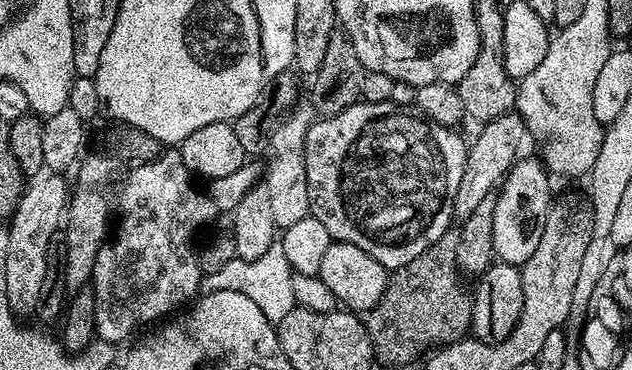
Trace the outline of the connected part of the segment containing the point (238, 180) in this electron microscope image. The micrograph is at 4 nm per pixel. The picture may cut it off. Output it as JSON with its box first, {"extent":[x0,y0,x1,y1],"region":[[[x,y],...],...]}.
{"extent":[92,149,264,345],"region":[[[170,149],[167,151],[170,151],[167,155],[162,153],[149,161],[142,161],[134,165],[138,167],[132,168],[127,173],[126,180],[124,180],[124,175],[121,180],[122,188],[120,188],[121,183],[117,188],[117,191],[119,190],[118,205],[116,201],[118,228],[115,231],[113,228],[112,234],[102,244],[100,253],[96,253],[96,265],[92,280],[96,301],[95,336],[101,342],[119,345],[118,343],[124,342],[141,323],[150,323],[153,319],[158,318],[161,320],[163,317],[185,308],[199,294],[204,276],[198,264],[194,234],[209,219],[214,219],[217,215],[224,214],[225,211],[226,214],[233,212],[240,197],[244,197],[244,193],[248,193],[248,189],[259,186],[264,175],[263,164],[258,164],[258,161],[247,161],[240,169],[236,169],[236,173],[228,173],[228,177],[209,180],[205,184],[206,191],[201,191],[194,184],[197,182],[184,165],[181,150]]]}

